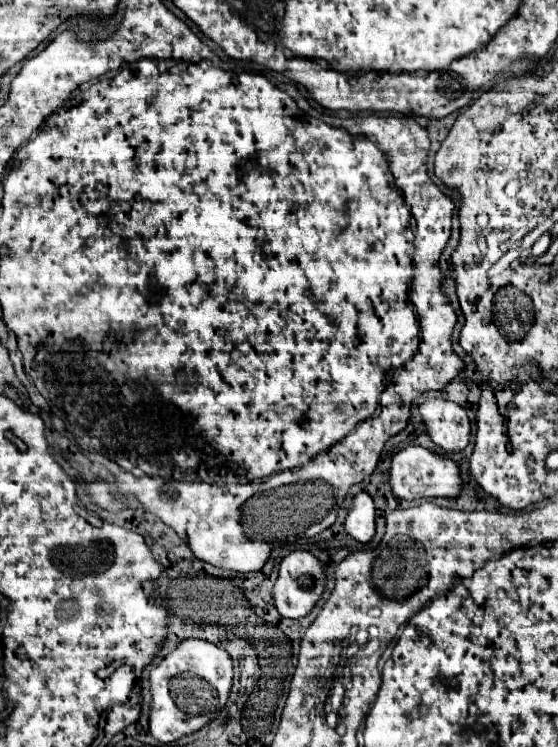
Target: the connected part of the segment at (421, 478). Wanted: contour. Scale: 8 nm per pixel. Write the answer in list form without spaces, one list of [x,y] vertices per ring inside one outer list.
[[[406,447],[398,451],[390,461],[388,481],[390,481],[392,493],[404,501],[416,501],[422,497],[456,497],[462,487],[458,465],[424,447]]]

